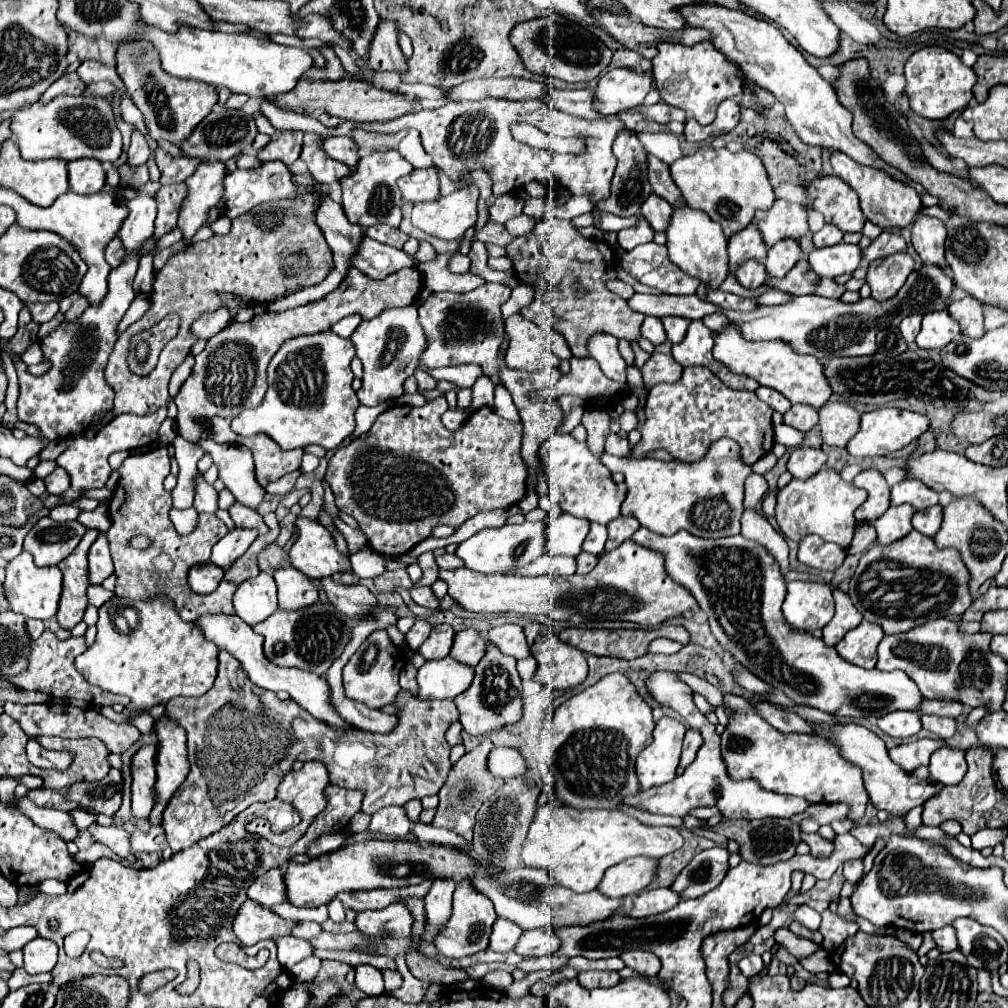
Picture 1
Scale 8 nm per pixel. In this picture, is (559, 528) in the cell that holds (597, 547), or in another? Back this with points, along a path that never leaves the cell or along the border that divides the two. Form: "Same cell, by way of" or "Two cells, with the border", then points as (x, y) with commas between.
Two cells, with the border (583, 550), (583, 542), (589, 531), (589, 522)

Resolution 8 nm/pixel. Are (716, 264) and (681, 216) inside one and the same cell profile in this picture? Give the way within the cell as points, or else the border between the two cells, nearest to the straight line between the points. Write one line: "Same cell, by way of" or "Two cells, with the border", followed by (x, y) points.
Same cell, by way of (689, 248)

